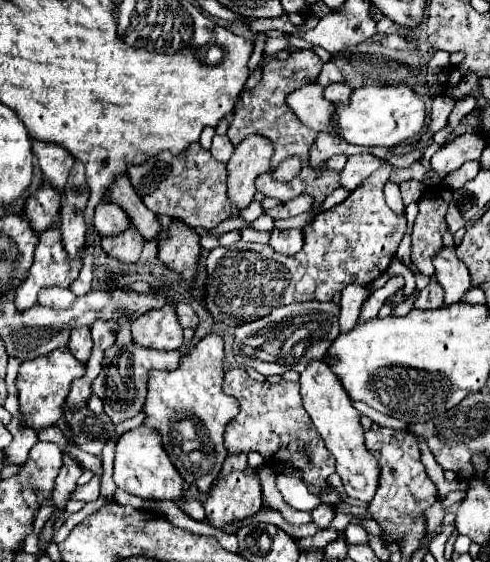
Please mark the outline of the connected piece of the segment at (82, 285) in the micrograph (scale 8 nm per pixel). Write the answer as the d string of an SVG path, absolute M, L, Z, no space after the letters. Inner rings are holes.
M93 245L85 247L85 257L83 257L83 269L79 273L79 277L73 281L73 285L69 287L77 297L81 297L83 293L91 291L91 279L93 279Z

